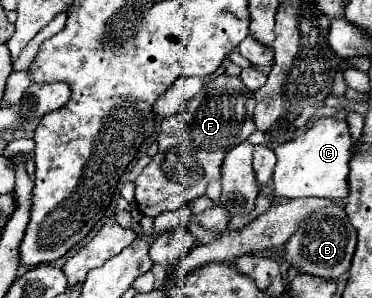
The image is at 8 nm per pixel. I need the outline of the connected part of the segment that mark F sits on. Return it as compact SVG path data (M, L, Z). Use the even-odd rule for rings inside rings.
M219 75L203 85L203 89L185 101L185 107L169 117L163 119L161 131L159 131L159 153L151 159L151 163L141 171L141 175L135 179L135 201L143 215L157 217L163 211L177 209L183 203L189 203L197 197L201 197L207 189L207 183L221 177L221 163L225 155L239 143L243 143L253 131L253 109L255 109L255 97L253 93L243 85L243 81L235 75Z

